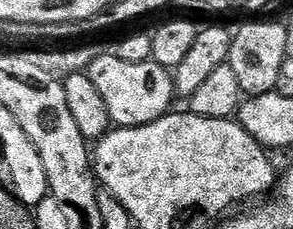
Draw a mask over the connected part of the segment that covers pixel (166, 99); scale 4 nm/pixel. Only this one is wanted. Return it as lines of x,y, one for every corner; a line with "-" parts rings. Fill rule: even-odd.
104,51
90,62
86,72
90,83
94,83
94,91
102,95
102,103
106,103
108,120
113,126
129,129
154,123
173,108
173,74
163,69
156,61
149,59
142,63
126,63
114,56
111,51

